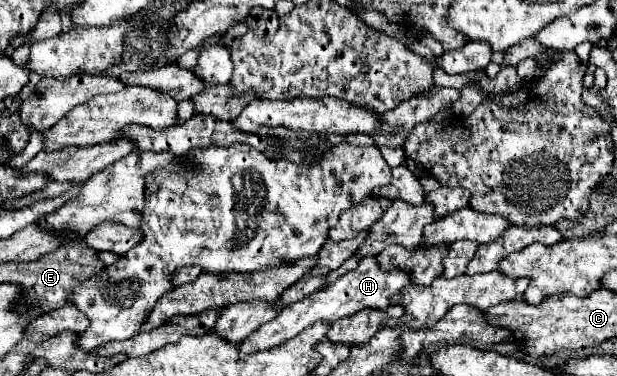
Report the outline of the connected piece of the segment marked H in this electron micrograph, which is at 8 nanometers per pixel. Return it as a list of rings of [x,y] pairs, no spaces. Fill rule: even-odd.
[[[377,255],[361,259],[353,271],[347,271],[345,275],[341,275],[333,285],[317,289],[307,299],[301,299],[301,301],[293,303],[291,307],[285,307],[273,321],[261,325],[255,333],[251,333],[247,339],[241,341],[241,351],[243,351],[243,355],[247,355],[247,353],[255,353],[255,351],[263,351],[263,349],[281,345],[287,339],[299,335],[303,329],[307,329],[317,319],[333,323],[345,315],[357,313],[363,307],[387,309],[391,305],[393,293],[407,287],[409,281],[411,279],[407,279],[407,275],[403,275],[403,271],[383,271],[383,267],[379,267]]]

